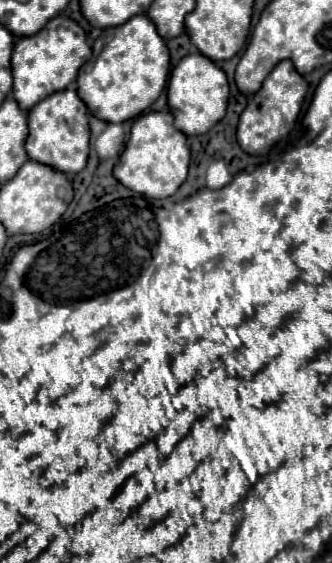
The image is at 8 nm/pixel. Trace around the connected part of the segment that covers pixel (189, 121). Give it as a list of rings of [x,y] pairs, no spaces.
[[[201,52],[181,58],[171,72],[167,88],[167,104],[171,114],[175,116],[175,126],[181,132],[185,132],[187,136],[209,132],[211,126],[225,116],[229,104],[229,82],[223,68],[217,66],[207,56],[203,56]]]

